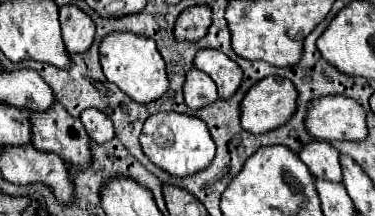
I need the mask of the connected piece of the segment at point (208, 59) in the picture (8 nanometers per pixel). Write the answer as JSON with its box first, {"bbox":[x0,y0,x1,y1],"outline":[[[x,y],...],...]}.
{"bbox":[195,50,243,100],"outline":[[[199,50],[195,56],[195,66],[213,78],[221,100],[229,100],[229,96],[233,96],[233,92],[241,86],[243,72],[239,64],[219,50]]]}

